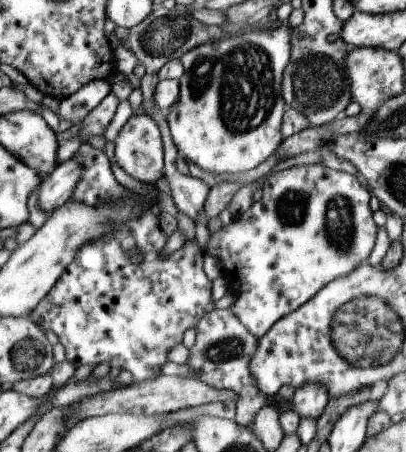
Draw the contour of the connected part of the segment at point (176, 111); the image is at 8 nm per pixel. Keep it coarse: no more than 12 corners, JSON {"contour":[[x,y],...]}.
{"contour":[[291,27],[181,56],[179,156],[242,174],[280,144]]}

